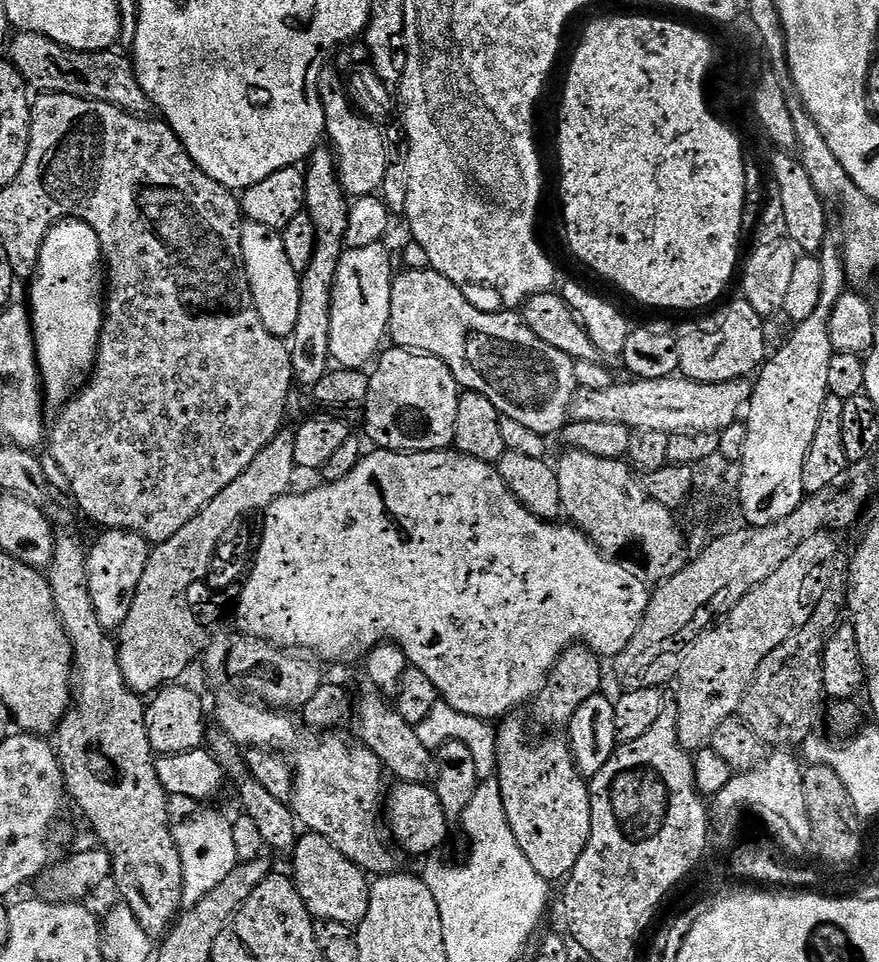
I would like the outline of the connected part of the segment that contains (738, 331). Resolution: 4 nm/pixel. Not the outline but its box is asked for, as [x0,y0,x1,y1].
[678,298,766,384]

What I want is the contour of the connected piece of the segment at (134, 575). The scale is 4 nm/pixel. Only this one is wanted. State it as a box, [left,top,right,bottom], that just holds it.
[87,528,150,630]

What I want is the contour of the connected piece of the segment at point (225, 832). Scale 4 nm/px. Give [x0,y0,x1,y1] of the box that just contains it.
[174,812,238,906]

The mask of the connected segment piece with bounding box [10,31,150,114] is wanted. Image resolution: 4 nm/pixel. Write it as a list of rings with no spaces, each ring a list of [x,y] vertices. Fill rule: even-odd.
[[[17,31],[11,37],[11,48],[12,65],[20,71],[20,77],[29,89],[37,93],[70,94],[78,98],[106,102],[110,106],[118,106],[123,112],[133,114],[144,114],[149,111],[148,95],[138,82],[136,65],[125,53],[123,56],[120,50],[79,52],[70,50],[37,32],[22,31]]]

